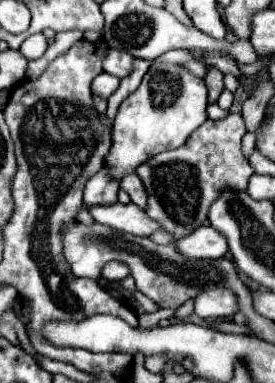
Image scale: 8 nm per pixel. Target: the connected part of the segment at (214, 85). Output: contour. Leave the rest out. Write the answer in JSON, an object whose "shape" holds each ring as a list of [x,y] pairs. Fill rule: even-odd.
{"shape":[[[210,67],[204,81],[206,81],[206,87],[208,87],[208,101],[216,103],[220,93],[224,91],[224,73],[218,71],[216,67]]]}

